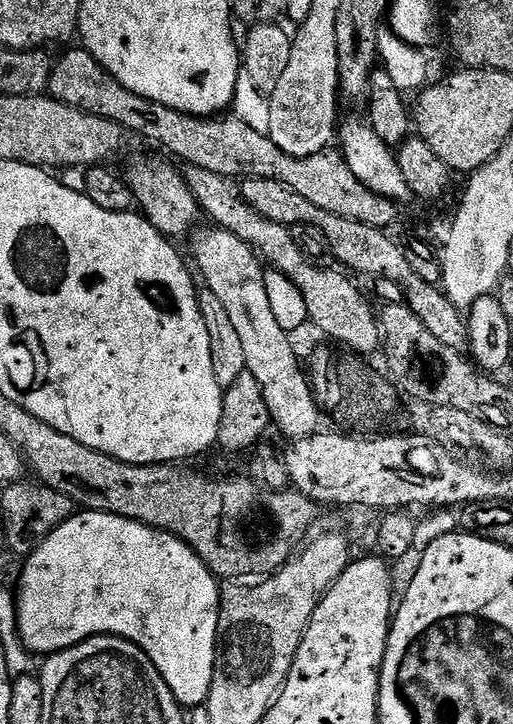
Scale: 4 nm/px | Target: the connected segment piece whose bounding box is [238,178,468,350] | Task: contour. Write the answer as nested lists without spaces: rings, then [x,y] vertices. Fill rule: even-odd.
[[[266,178],[245,179],[241,188],[238,188],[239,195],[245,204],[249,204],[262,218],[269,219],[270,222],[291,226],[294,224],[309,224],[322,234],[328,243],[328,251],[331,259],[337,265],[345,269],[353,268],[360,276],[372,276],[394,282],[404,291],[404,303],[409,310],[446,346],[457,350],[463,349],[468,343],[468,326],[465,317],[448,301],[448,296],[430,282],[422,282],[418,274],[414,274],[414,269],[410,267],[410,262],[406,262],[406,254],[399,243],[396,244],[388,237],[389,233],[383,228],[366,226],[360,222],[350,222],[348,218],[338,218],[326,210],[318,210],[314,202],[306,202],[302,194],[294,194],[282,182],[270,182]],[[340,263],[340,264],[339,264]],[[348,267],[348,268],[347,268]]]

